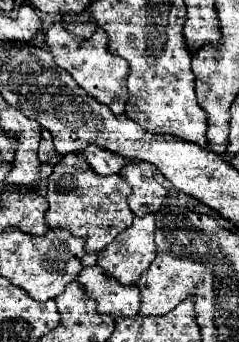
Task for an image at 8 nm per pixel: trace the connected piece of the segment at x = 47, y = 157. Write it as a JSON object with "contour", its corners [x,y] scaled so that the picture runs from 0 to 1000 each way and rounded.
{"contour":[[[176,377],[167,436],[159,436],[159,459],[167,459],[167,471],[176,471],[176,477],[234,482],[234,477],[259,465],[259,453],[243,453],[243,447],[226,442],[226,424],[218,424],[218,418],[226,418],[226,412],[218,412],[218,395],[209,395],[209,383]]]}

